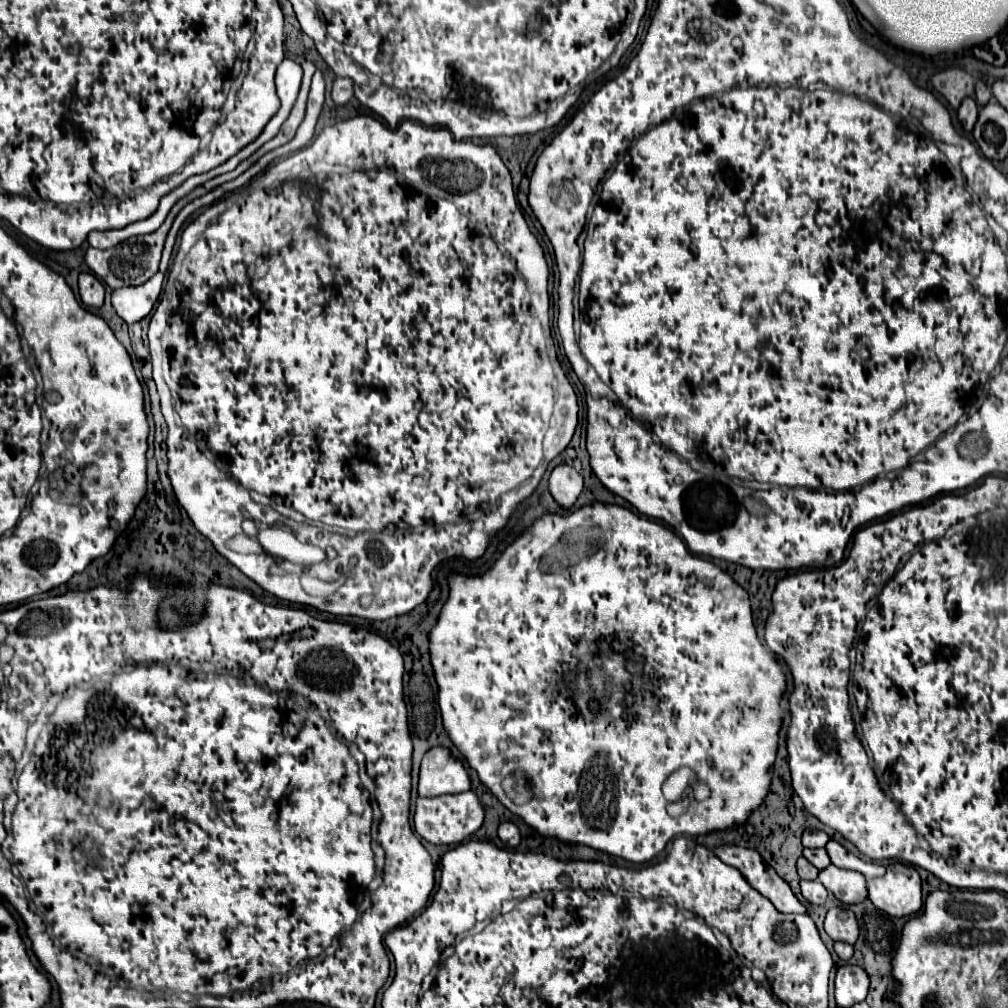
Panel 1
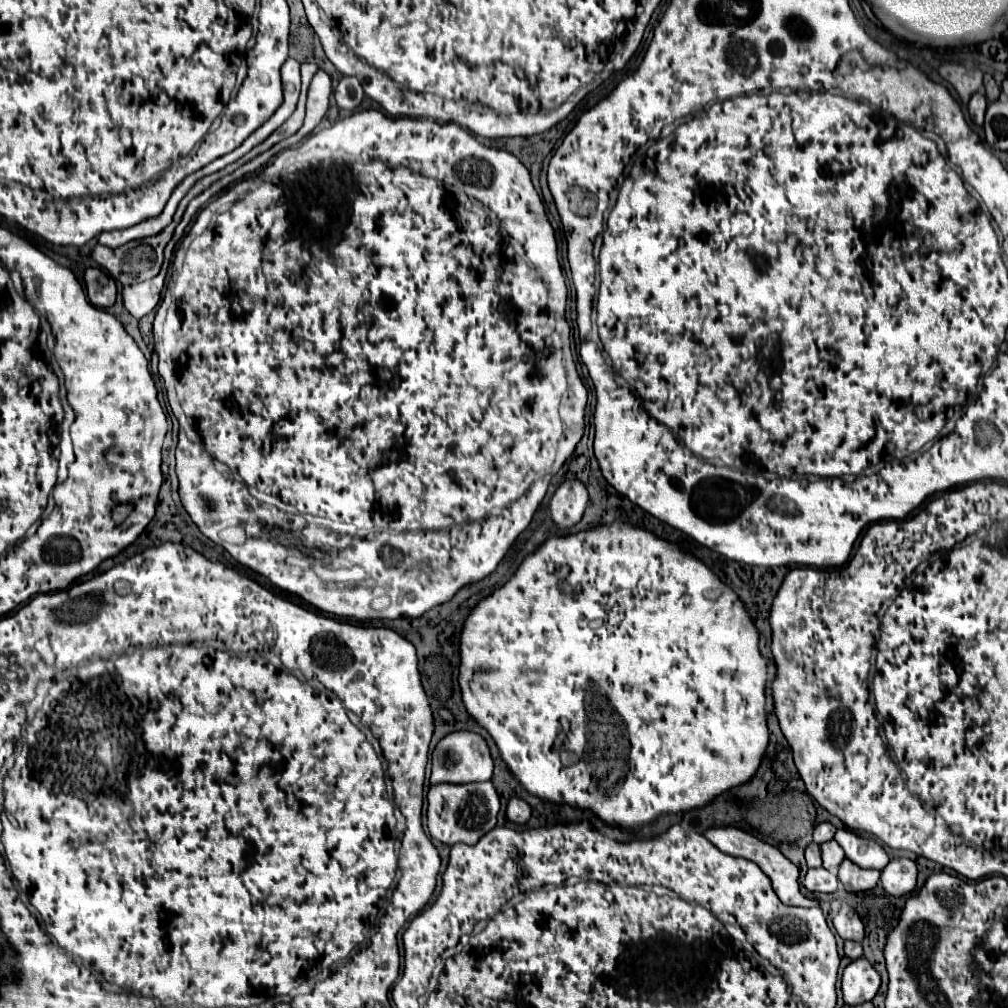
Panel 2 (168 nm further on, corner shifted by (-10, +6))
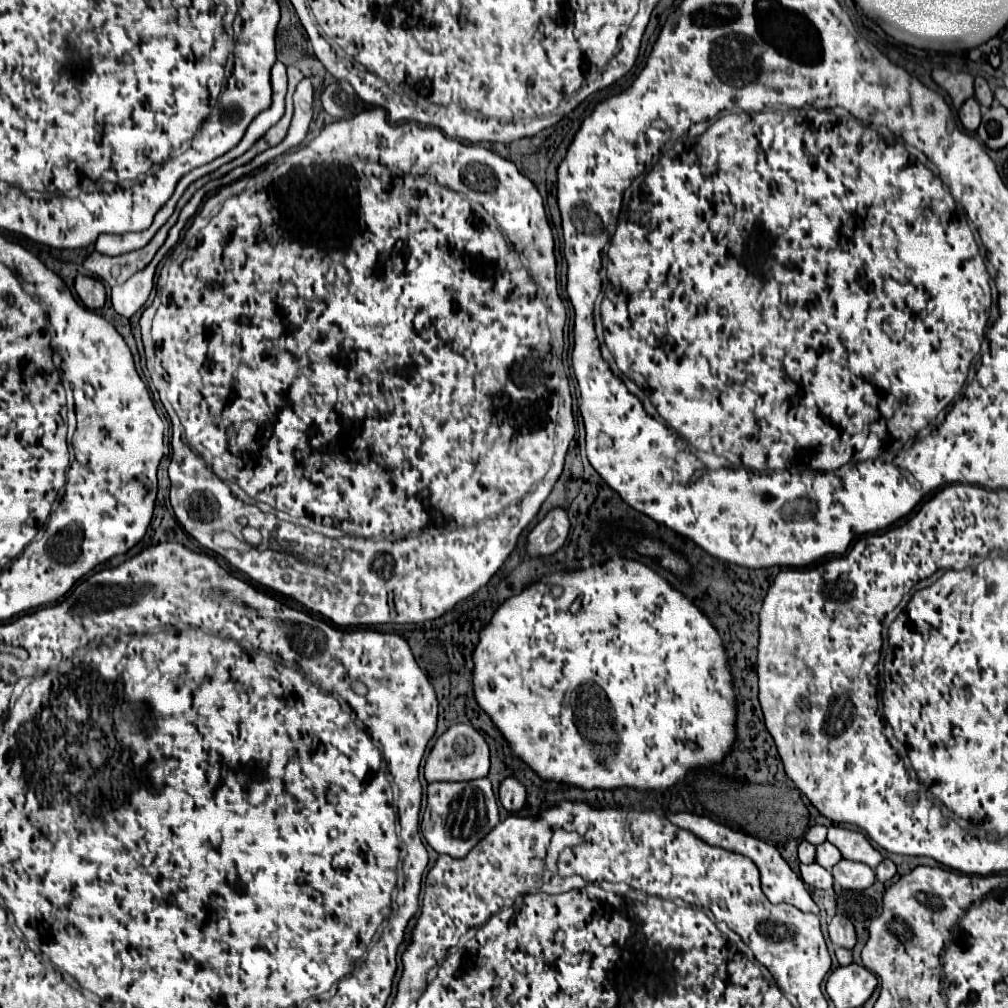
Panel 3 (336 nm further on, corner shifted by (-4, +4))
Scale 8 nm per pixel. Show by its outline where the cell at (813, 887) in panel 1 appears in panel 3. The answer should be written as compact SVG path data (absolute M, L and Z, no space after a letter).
M819 863L801 865L801 875L803 875L803 881L815 889L829 889L833 885L831 873L827 869L823 869Z

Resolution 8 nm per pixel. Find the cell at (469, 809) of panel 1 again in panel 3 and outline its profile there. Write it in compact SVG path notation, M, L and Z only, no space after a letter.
M487 777L473 779L469 783L429 783L421 833L439 855L451 855L455 859L465 857L497 823L499 807Z

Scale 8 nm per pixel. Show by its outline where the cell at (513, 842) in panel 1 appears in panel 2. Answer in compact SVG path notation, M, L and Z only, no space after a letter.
M513 797L507 805L507 819L517 825L523 825L529 821L529 817L531 817L531 807L525 801Z

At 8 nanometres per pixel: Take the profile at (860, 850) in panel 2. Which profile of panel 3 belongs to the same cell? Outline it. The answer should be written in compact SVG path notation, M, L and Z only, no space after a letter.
M831 825L827 833L827 841L831 841L845 859L861 861L873 869L883 861L883 855L867 841L867 837L861 831Z

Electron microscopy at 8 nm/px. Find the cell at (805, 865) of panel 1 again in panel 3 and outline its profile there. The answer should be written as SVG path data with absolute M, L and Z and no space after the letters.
M805 839L799 845L799 861L801 863L813 863L815 861L815 847Z

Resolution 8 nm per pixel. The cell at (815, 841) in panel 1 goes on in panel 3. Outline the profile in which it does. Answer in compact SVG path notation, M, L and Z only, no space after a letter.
M811 825L809 827L809 831L805 833L805 839L809 839L813 845L821 845L827 837L827 827L823 827L823 825Z

